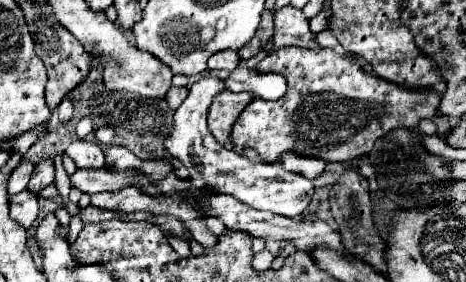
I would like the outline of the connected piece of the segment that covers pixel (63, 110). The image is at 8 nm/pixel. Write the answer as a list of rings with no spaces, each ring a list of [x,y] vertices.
[[[64,99],[64,101],[58,105],[58,117],[60,117],[60,123],[66,125],[66,123],[72,119],[72,113],[74,113],[72,101],[70,101],[70,99]]]

